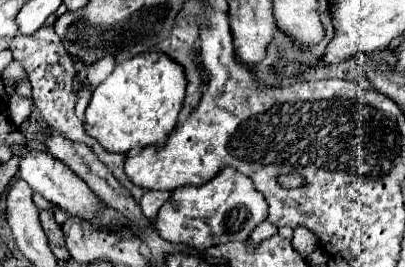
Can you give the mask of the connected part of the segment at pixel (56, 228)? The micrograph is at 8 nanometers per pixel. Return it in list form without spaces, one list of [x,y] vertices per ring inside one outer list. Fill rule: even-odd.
[[[50,210],[40,212],[40,222],[42,222],[42,228],[44,228],[46,238],[48,238],[50,244],[66,246],[66,236],[62,234],[62,226],[54,220],[54,214]]]

